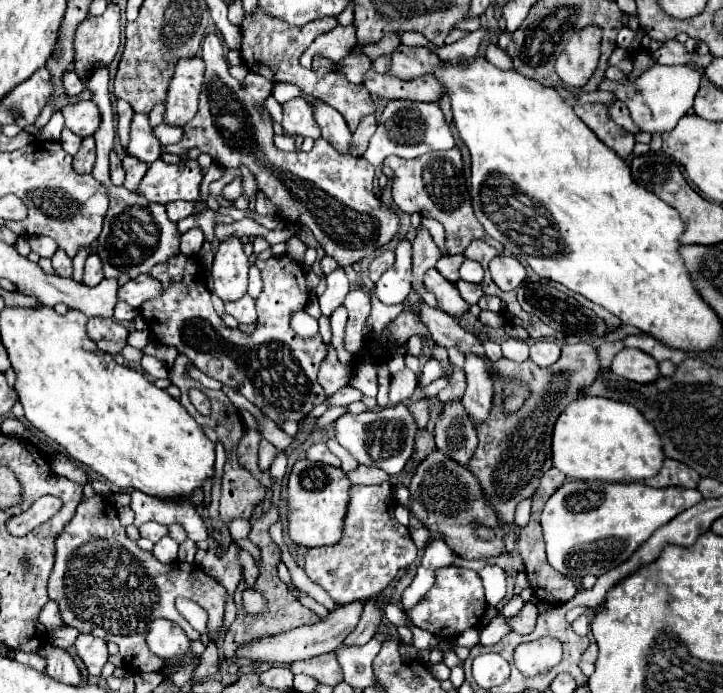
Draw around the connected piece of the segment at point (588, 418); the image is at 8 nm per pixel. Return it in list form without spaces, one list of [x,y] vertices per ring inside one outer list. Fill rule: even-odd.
[[[580,397],[562,411],[554,427],[552,461],[568,479],[598,479],[608,483],[644,481],[660,473],[664,459],[660,435],[656,435],[656,429],[630,403]]]

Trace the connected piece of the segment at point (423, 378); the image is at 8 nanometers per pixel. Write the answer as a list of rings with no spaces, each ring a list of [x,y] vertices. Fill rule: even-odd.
[[[428,359],[428,363],[422,367],[422,373],[418,377],[418,387],[426,387],[438,377],[440,377],[440,363],[436,359]]]

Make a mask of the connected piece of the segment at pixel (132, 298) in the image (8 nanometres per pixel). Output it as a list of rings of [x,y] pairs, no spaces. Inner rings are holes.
[[[138,275],[136,279],[128,281],[124,287],[118,289],[118,297],[136,309],[144,301],[158,297],[160,291],[162,291],[162,285],[156,279],[152,279],[148,275]]]

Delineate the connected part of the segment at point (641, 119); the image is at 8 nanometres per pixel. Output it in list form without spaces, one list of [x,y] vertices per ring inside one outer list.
[[[656,65],[656,67],[650,67],[648,71],[644,71],[644,75],[640,75],[632,83],[628,83],[628,79],[614,82],[606,78],[602,80],[598,89],[612,91],[620,101],[624,101],[626,107],[630,109],[632,121],[642,131],[664,133],[664,131],[672,131],[672,127],[676,127],[680,117],[684,117],[688,113],[698,89],[700,89],[700,79],[702,79],[700,71],[696,71],[690,65],[674,65],[674,67]]]

